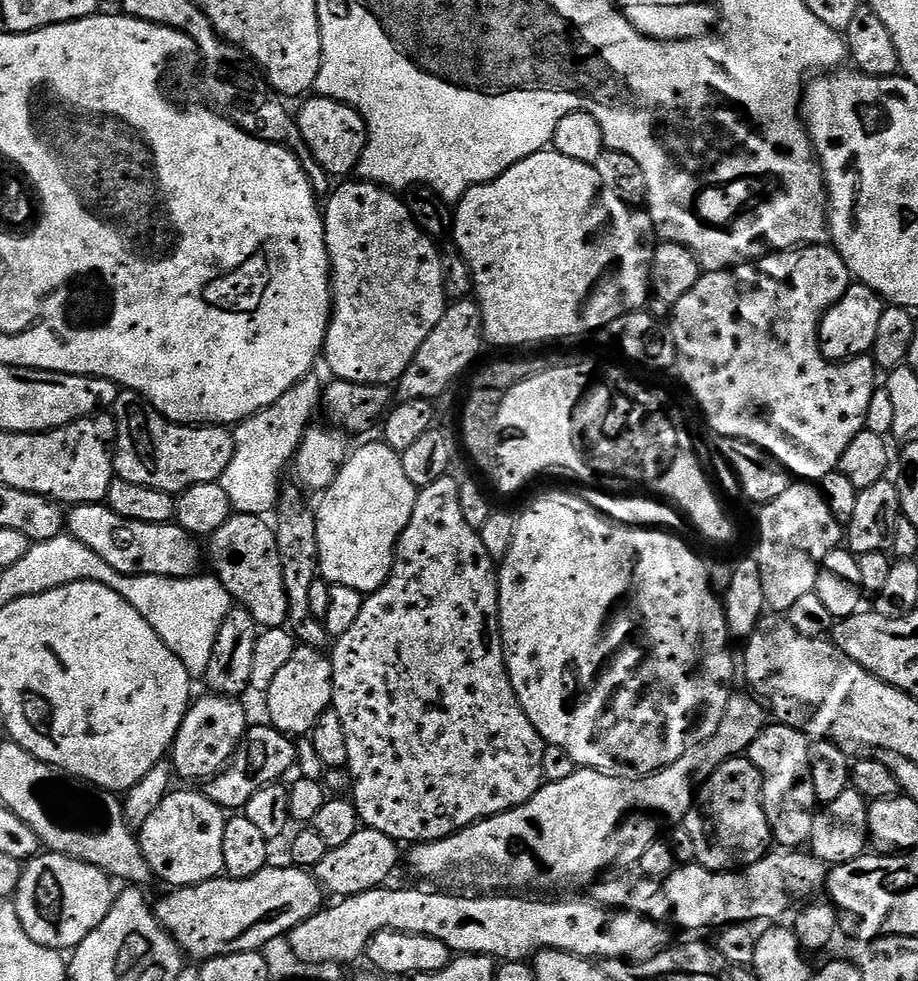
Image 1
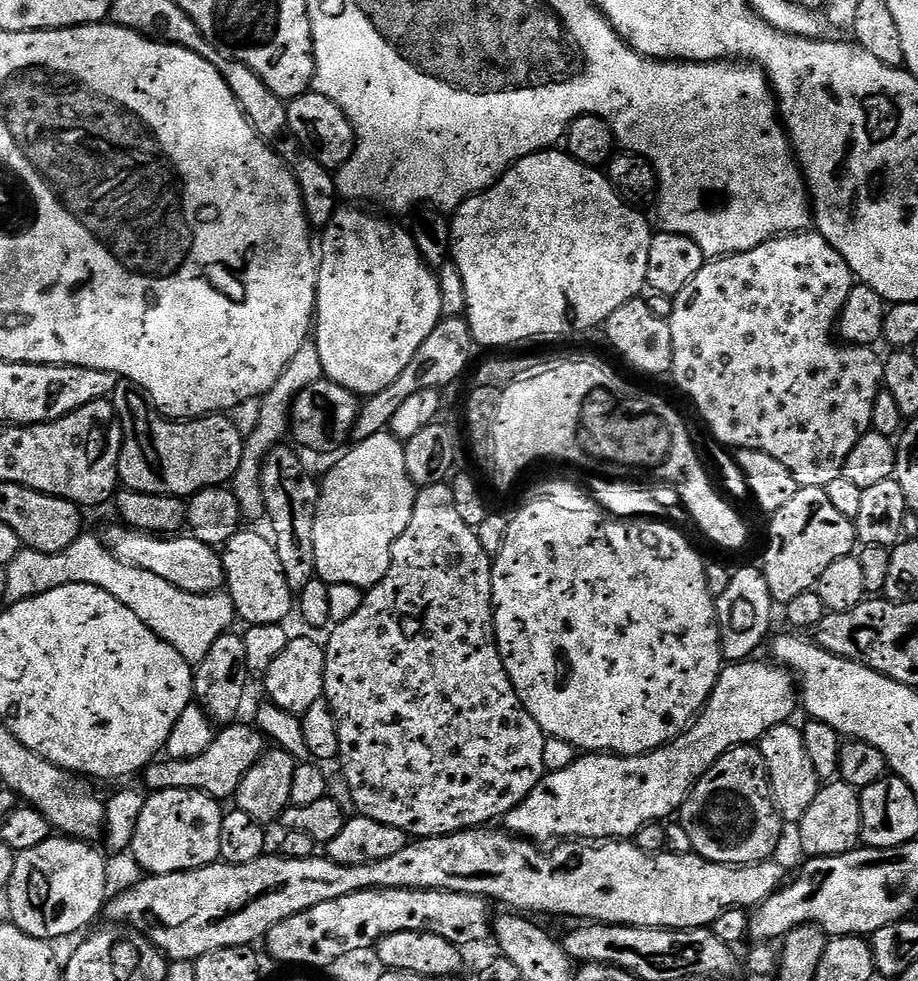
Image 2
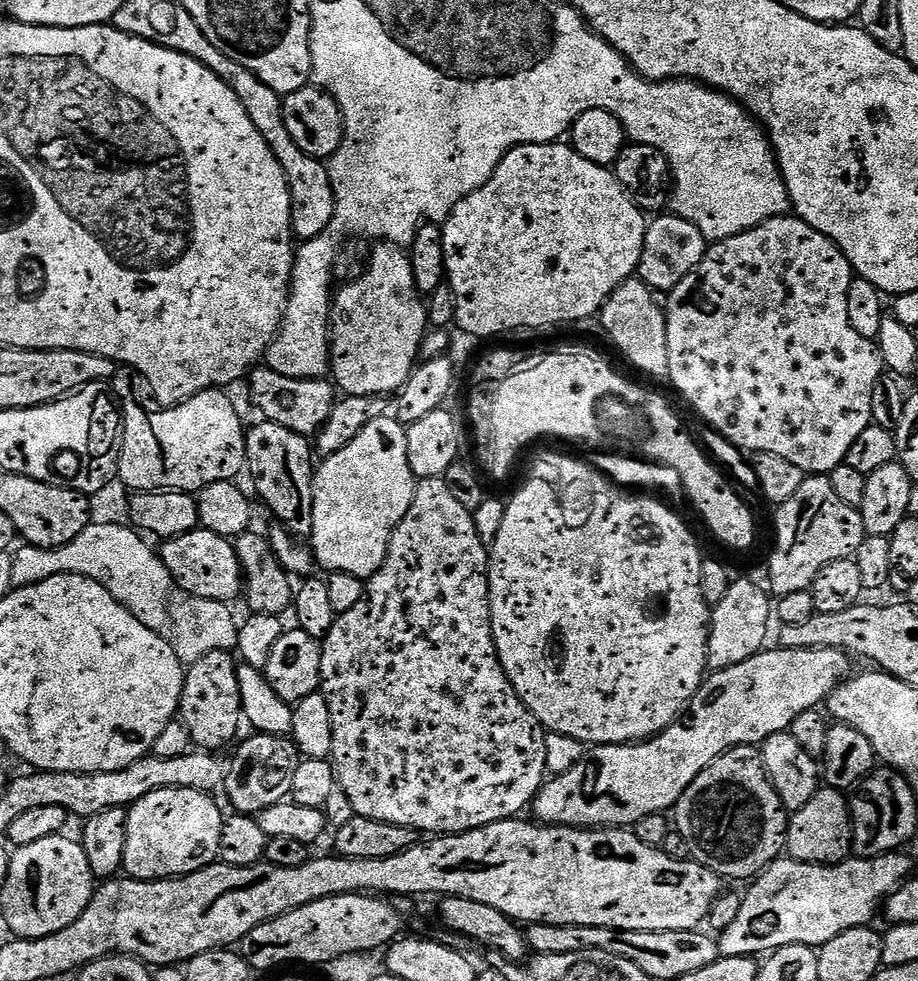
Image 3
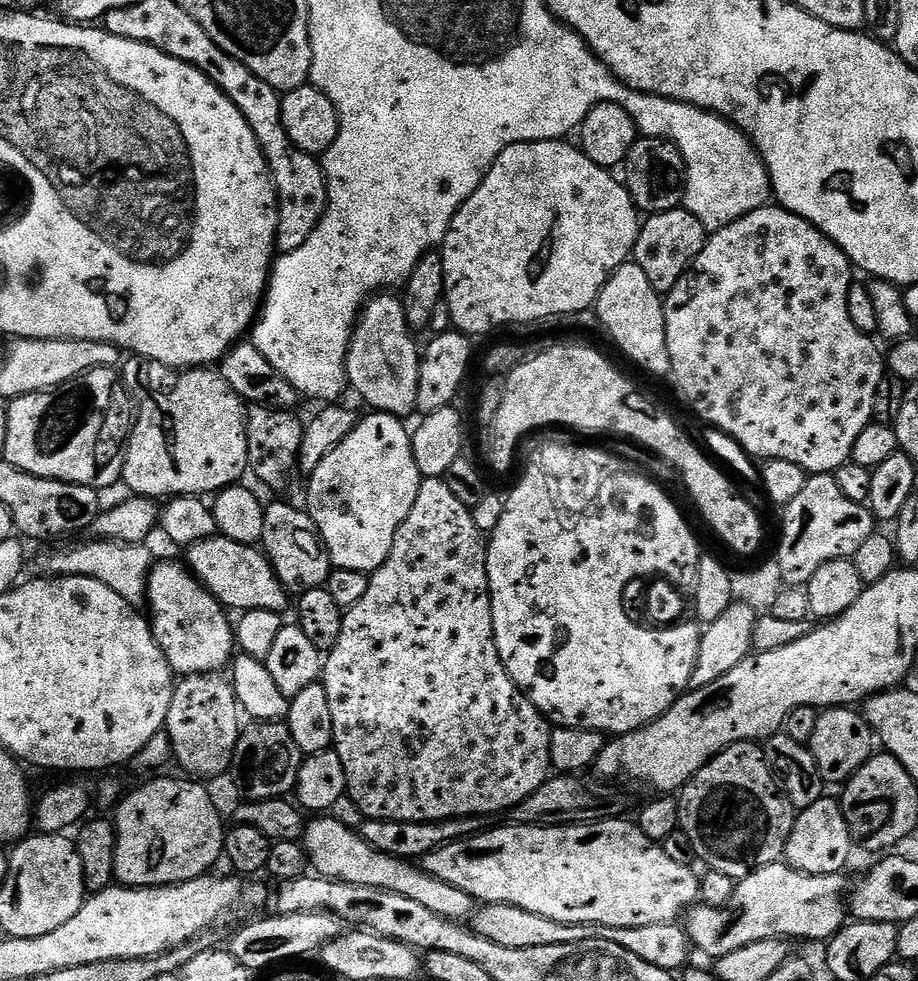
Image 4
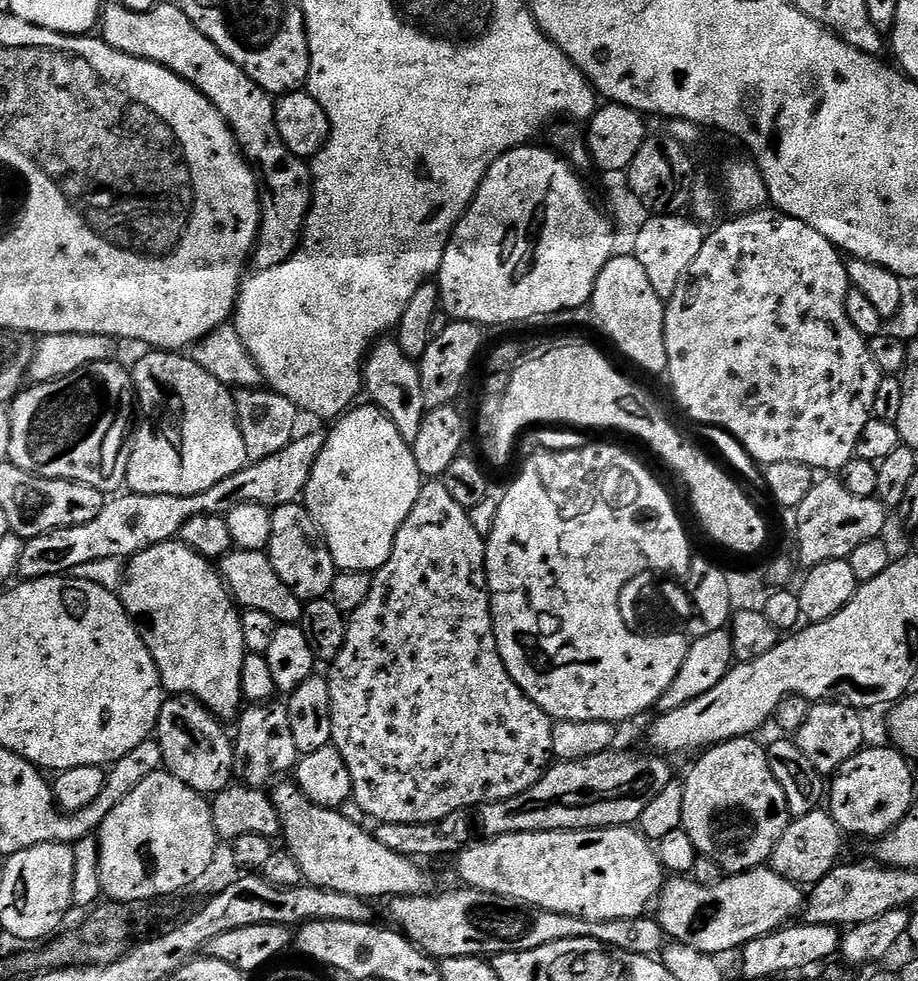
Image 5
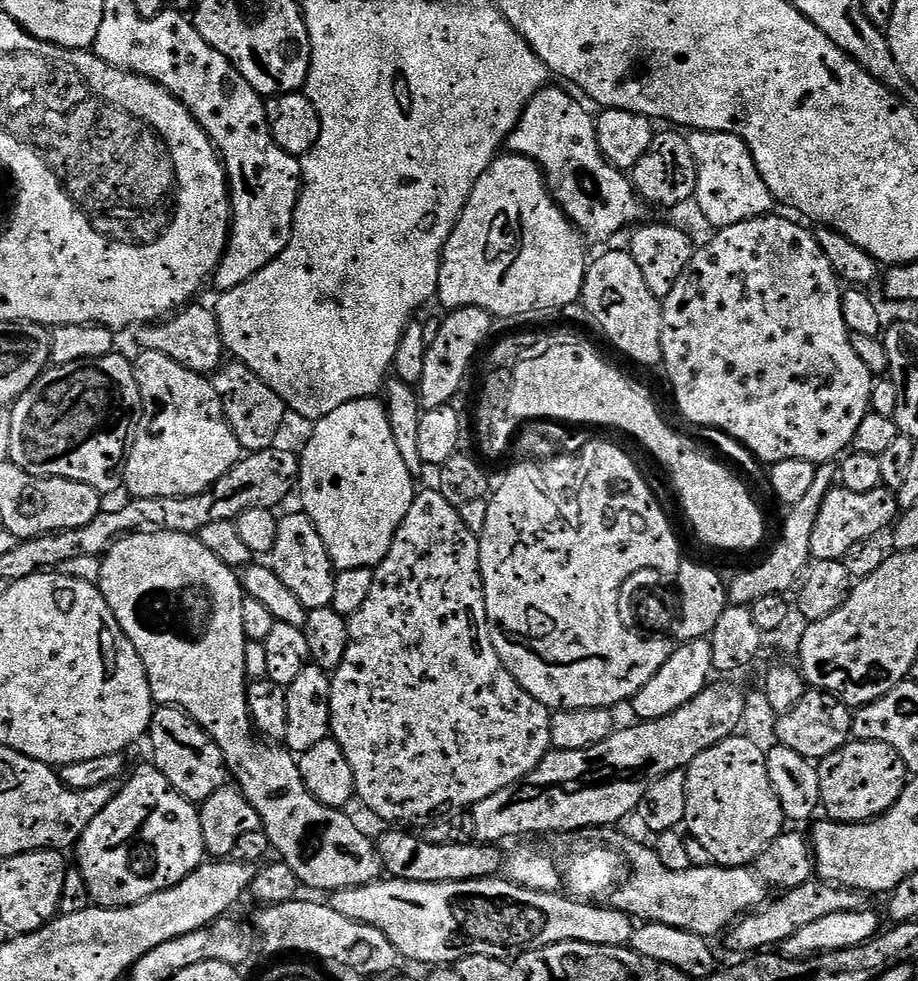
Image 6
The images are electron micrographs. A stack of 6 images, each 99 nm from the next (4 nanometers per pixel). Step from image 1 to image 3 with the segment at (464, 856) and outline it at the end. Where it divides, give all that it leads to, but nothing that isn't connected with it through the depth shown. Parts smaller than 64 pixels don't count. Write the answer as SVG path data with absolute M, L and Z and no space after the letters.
M772 647L754 658L746 658L746 662L738 662L738 666L713 671L694 694L686 715L651 740L589 747L582 762L578 762L574 770L566 770L566 774L561 776L552 776L540 789L534 801L535 819L545 826L562 828L631 829L650 814L667 813L675 809L694 778L698 778L698 774L702 774L702 770L709 768L718 757L731 748L759 746L766 738L789 731L798 714L806 714L806 710L811 708L819 709L849 675L850 657L838 648L790 650Z

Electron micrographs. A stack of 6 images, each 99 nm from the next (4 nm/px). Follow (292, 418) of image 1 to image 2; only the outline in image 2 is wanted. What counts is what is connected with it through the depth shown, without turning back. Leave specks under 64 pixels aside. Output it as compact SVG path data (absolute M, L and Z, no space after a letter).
M306 342L298 350L298 354L294 354L294 358L290 362L290 366L286 366L286 370L282 370L282 378L278 378L278 382L269 392L264 393L260 408L260 417L256 420L256 429L251 433L247 433L244 441L244 451L247 453L242 458L242 462L238 466L238 470L232 475L230 487L232 493L238 498L238 506L241 513L245 517L265 515L264 499L262 498L262 478L260 477L259 459L252 460L252 456L262 458L269 449L275 447L285 439L286 436L286 406L291 405L296 399L296 395L306 386L310 386L314 382L318 382L324 376L322 370L322 358L318 358L318 350L315 343Z

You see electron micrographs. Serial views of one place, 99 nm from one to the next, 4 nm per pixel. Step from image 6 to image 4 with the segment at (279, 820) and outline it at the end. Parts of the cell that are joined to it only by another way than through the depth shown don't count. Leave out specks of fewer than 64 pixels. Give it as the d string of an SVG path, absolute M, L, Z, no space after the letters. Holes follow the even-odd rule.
M153 563L152 573L148 575L146 608L152 611L154 638L177 677L220 674L231 665L237 651L233 621L228 621L226 609L183 563ZM324 814L319 818L309 819L304 830L302 843L308 851L308 863L314 869L315 875L403 894L429 910L434 910L434 914L442 914L442 918L447 920L464 922L471 917L474 901L470 894L466 894L466 890L458 890L458 886L450 886L450 882L434 878L415 863L374 850L355 827L347 828L342 821L331 820L332 818L331 815Z

